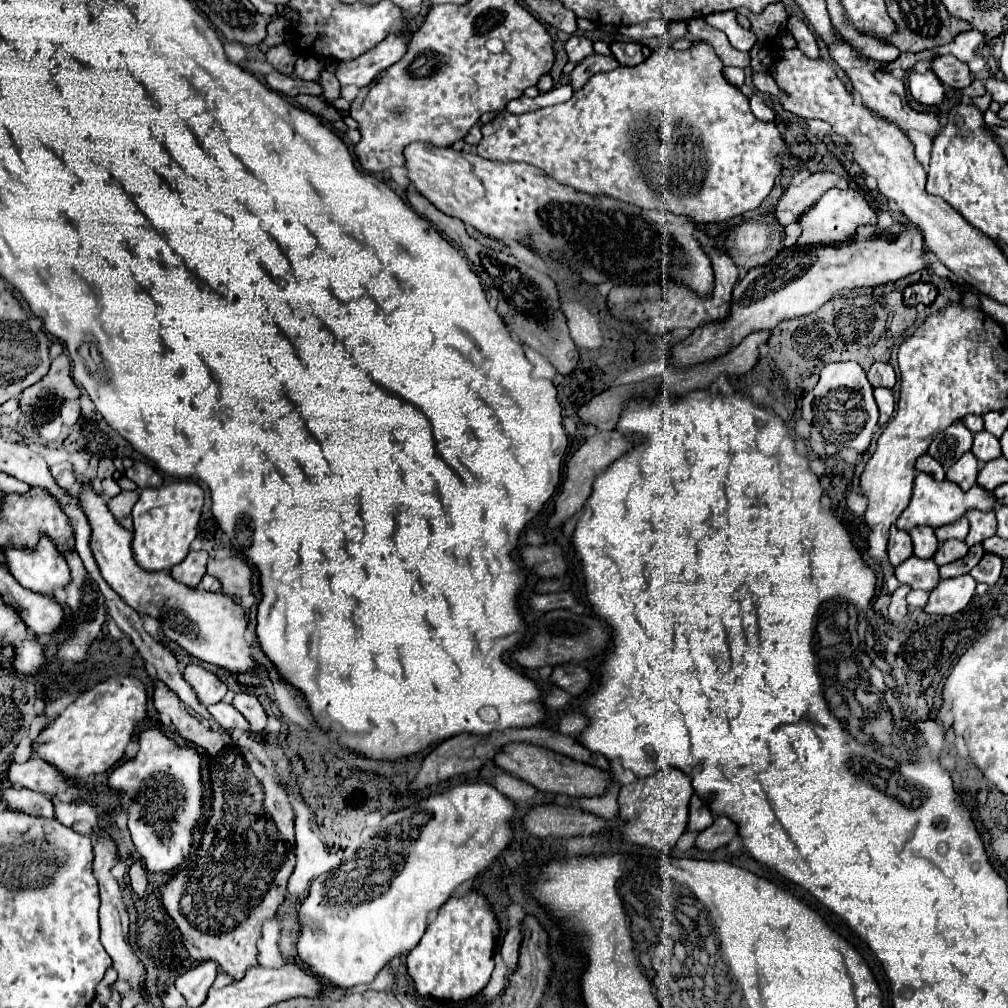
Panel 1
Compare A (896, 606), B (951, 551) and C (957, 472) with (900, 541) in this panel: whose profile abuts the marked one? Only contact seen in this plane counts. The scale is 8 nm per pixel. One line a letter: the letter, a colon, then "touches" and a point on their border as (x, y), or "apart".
A: apart
B: apart
C: apart

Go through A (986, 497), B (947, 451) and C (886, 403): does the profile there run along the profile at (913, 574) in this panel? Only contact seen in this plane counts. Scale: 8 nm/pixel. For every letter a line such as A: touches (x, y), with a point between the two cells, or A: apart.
A: apart
B: apart
C: apart

